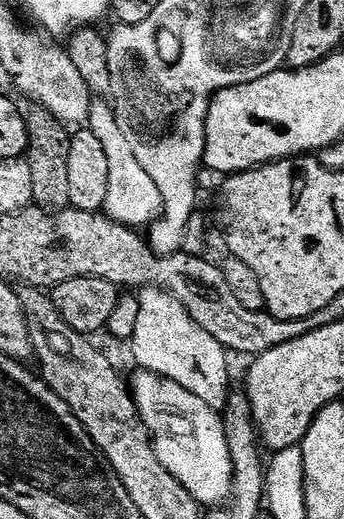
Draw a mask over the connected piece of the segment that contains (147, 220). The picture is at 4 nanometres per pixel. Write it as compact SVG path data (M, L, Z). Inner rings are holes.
M92 100L85 125L93 131L93 136L102 144L105 155L109 158L109 192L105 195L102 212L117 223L128 225L130 229L136 231L142 230L142 225L143 228L149 227L158 221L163 216L161 193L157 191L153 179L149 179L145 167L137 163L137 155L133 155L129 142L121 132L121 126L117 124L115 110L106 100Z

